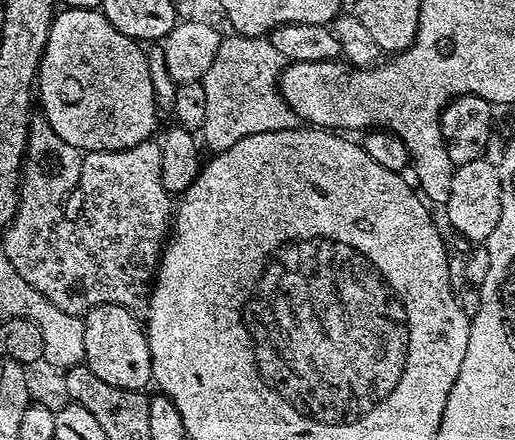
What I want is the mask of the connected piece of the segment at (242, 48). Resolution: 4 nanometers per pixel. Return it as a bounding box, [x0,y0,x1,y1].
[201,37,299,153]

